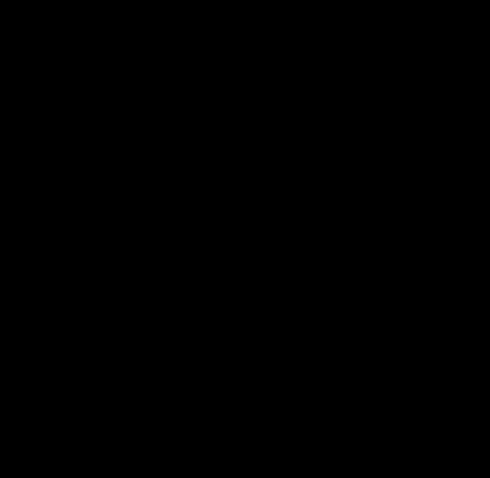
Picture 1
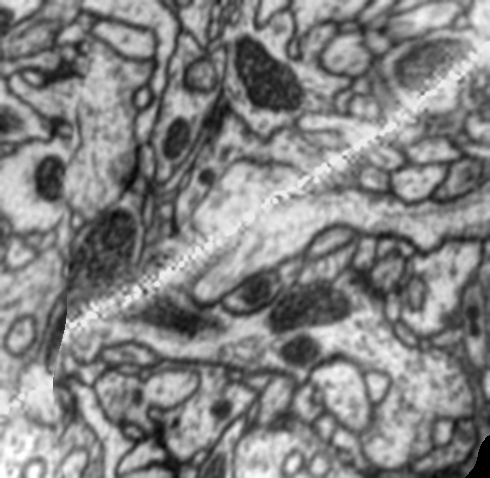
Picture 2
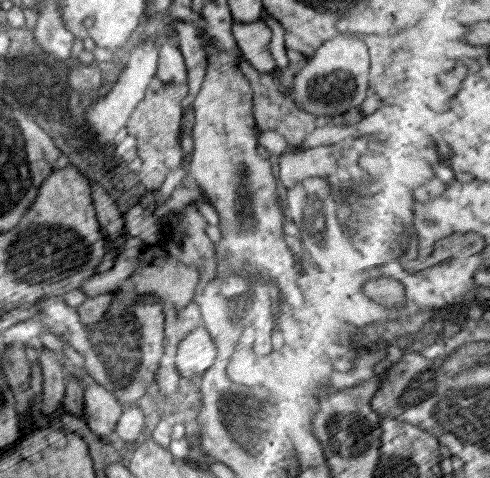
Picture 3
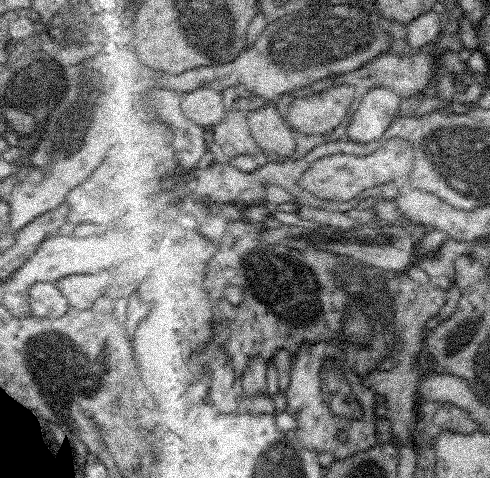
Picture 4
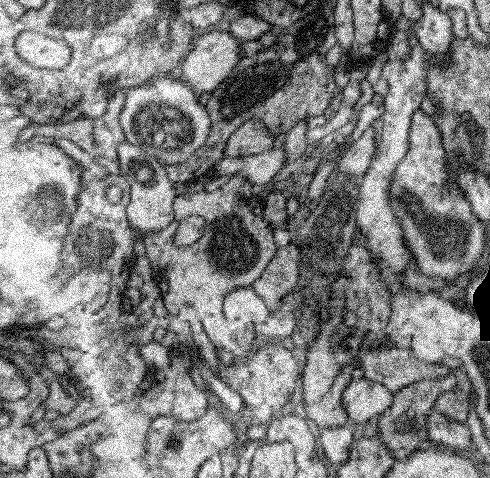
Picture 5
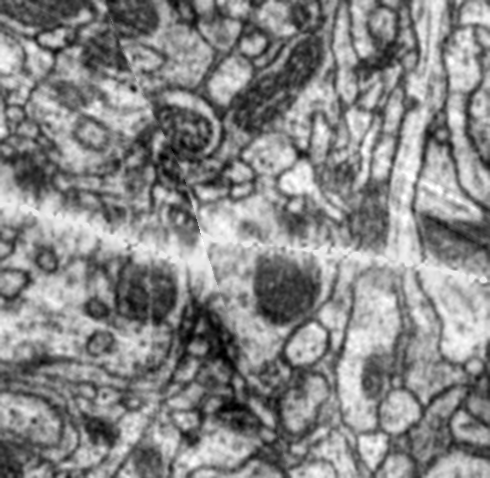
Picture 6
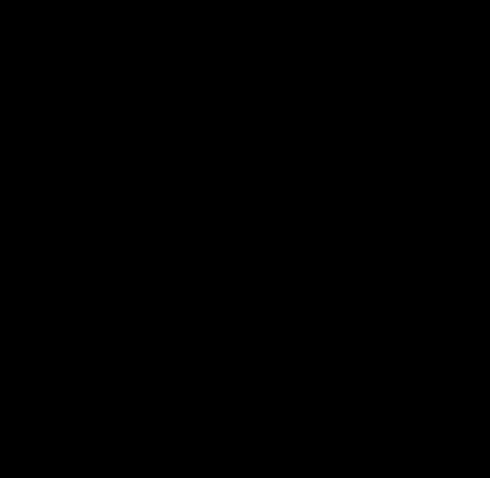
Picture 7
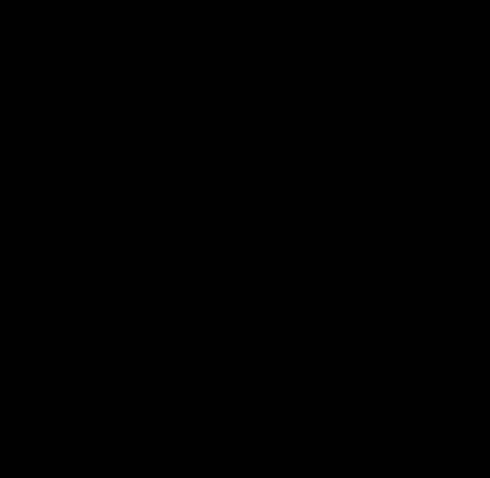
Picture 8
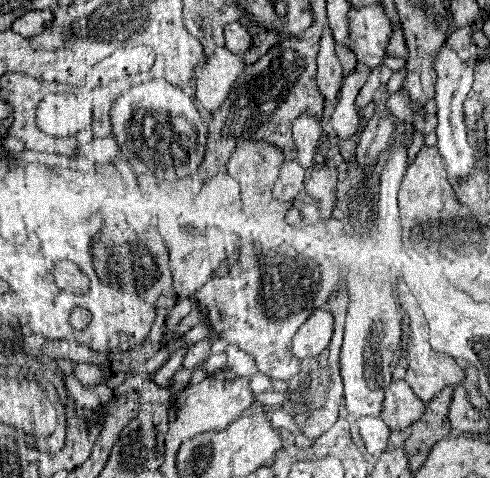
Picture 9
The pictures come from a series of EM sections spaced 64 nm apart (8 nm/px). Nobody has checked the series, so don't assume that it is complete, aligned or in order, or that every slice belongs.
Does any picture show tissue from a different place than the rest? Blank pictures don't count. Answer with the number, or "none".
2

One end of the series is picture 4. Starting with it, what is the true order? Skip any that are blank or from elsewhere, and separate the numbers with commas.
4, 3, 9, 6, 5

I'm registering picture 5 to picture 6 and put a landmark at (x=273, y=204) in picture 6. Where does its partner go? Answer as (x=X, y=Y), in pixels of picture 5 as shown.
(x=244, y=189)

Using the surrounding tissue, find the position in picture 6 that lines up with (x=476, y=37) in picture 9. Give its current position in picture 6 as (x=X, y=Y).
(x=487, y=35)

